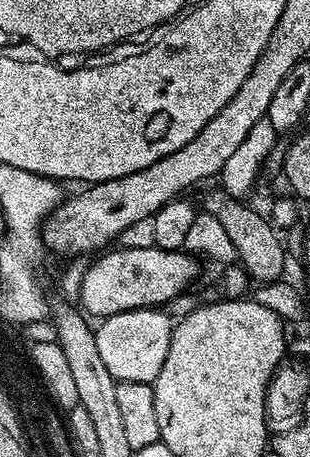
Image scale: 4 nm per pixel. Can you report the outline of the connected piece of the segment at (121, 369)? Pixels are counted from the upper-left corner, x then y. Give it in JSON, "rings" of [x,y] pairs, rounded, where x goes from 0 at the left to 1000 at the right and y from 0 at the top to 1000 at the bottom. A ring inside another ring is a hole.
{"rings":[[[513,672],[381,685],[361,694],[329,696],[303,713],[313,768],[339,792],[339,803],[352,803],[352,821],[365,821],[374,836],[426,834],[471,842],[487,842],[506,829],[506,821],[519,821],[519,803],[532,803],[532,777],[545,777],[545,751],[558,742],[561,722],[555,687]]]}

